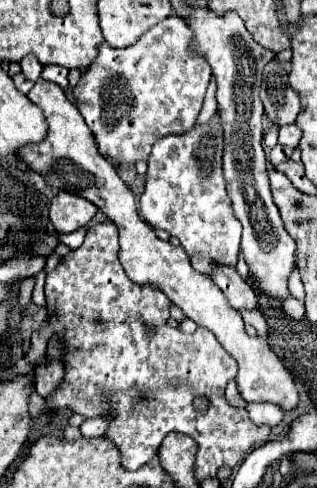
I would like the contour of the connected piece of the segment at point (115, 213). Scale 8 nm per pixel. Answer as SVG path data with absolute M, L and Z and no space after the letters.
M39 79L27 97L41 107L49 123L49 131L41 143L25 145L19 151L19 157L31 169L41 173L49 181L49 185L89 199L115 223L119 231L119 245L121 245L119 259L129 279L133 283L155 283L173 301L173 305L183 309L183 313L189 319L213 331L213 335L219 339L223 349L229 355L233 355L233 359L239 365L235 381L237 381L239 395L247 403L269 401L283 407L283 411L293 411L299 403L299 395L291 373L285 369L285 365L281 363L281 359L275 355L275 351L269 347L267 341L251 339L245 333L241 315L227 303L225 295L219 291L219 287L215 287L211 279L207 279L207 275L199 275L191 267L183 247L173 247L169 241L161 241L153 233L153 229L147 223L143 223L143 219L137 215L137 203L133 191L119 177L117 169L111 167L111 163L107 163L99 155L99 151L95 149L97 143L95 137L91 135L91 129L85 125L81 113L67 99L63 89L51 81Z

